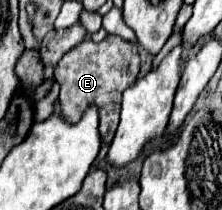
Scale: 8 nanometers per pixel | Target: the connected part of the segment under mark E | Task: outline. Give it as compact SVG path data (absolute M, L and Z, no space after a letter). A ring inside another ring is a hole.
M105 36L103 42L95 44L91 40L83 40L79 46L69 50L55 68L55 82L61 86L59 104L61 116L67 122L79 122L85 106L97 104L99 108L99 134L103 142L111 142L119 124L119 108L121 108L121 94L125 88L133 86L139 74L139 52L135 42L127 42L119 36Z

